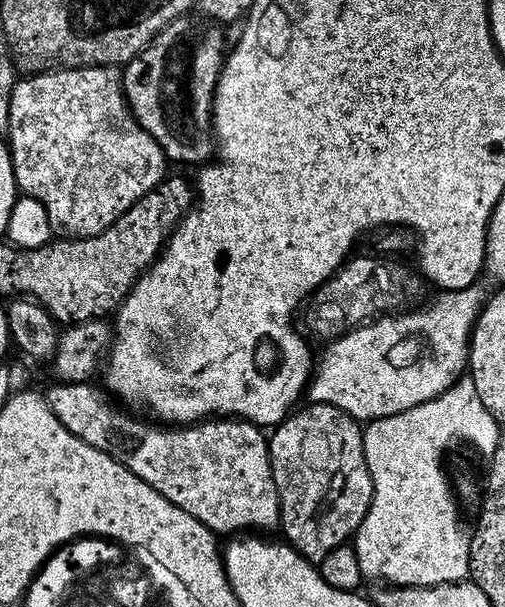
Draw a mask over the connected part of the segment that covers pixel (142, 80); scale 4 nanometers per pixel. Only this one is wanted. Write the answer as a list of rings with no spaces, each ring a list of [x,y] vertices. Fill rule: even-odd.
[[[177,18],[171,20],[166,27],[155,36],[150,43],[143,48],[132,60],[122,68],[122,83],[124,85],[124,97],[128,100],[128,108],[132,112],[132,116],[142,126],[142,130],[146,130],[158,142],[158,146],[164,152],[165,157],[169,161],[177,160],[180,164],[196,164],[200,166],[205,163],[213,155],[214,148],[210,140],[210,129],[212,127],[212,100],[216,97],[216,82],[220,79],[220,70],[224,67],[226,59],[226,44],[224,48],[224,36],[219,27],[209,26],[207,23],[196,25],[194,21],[188,20],[189,18]]]

